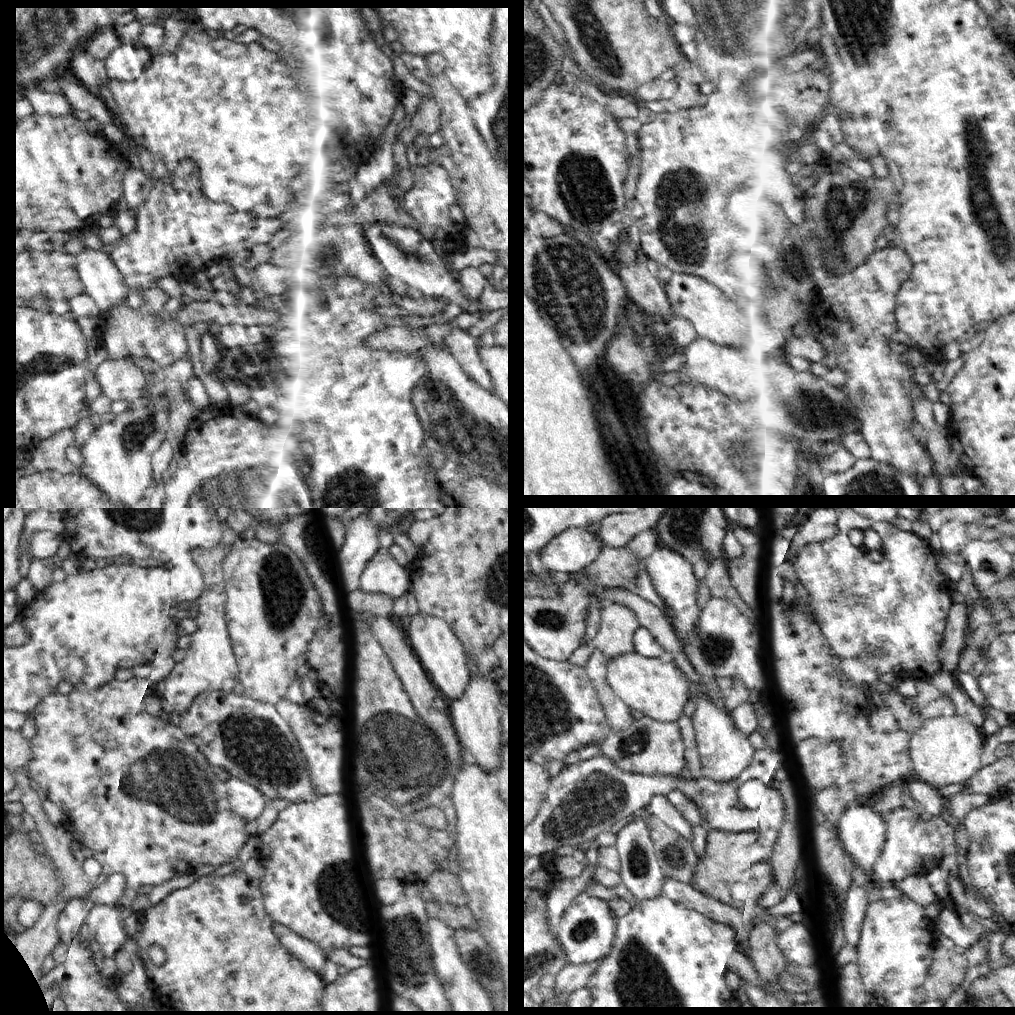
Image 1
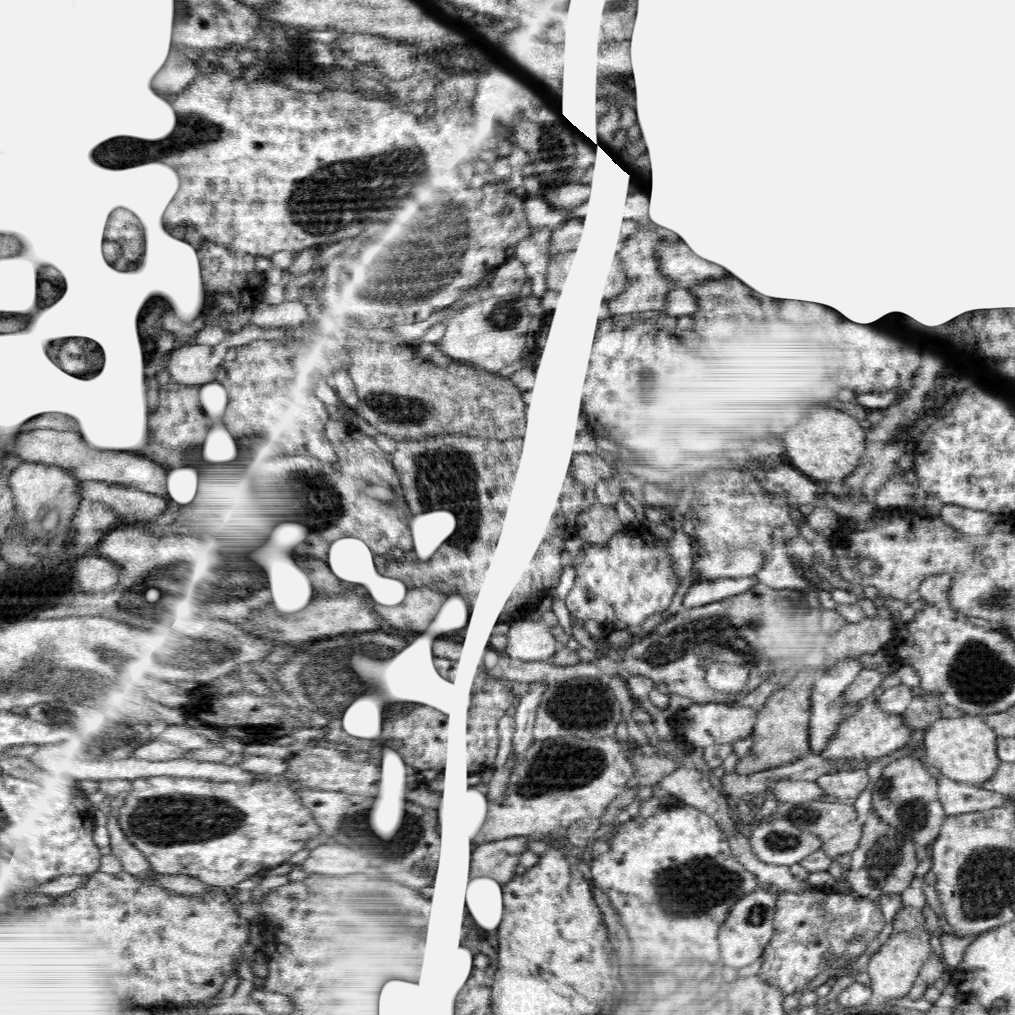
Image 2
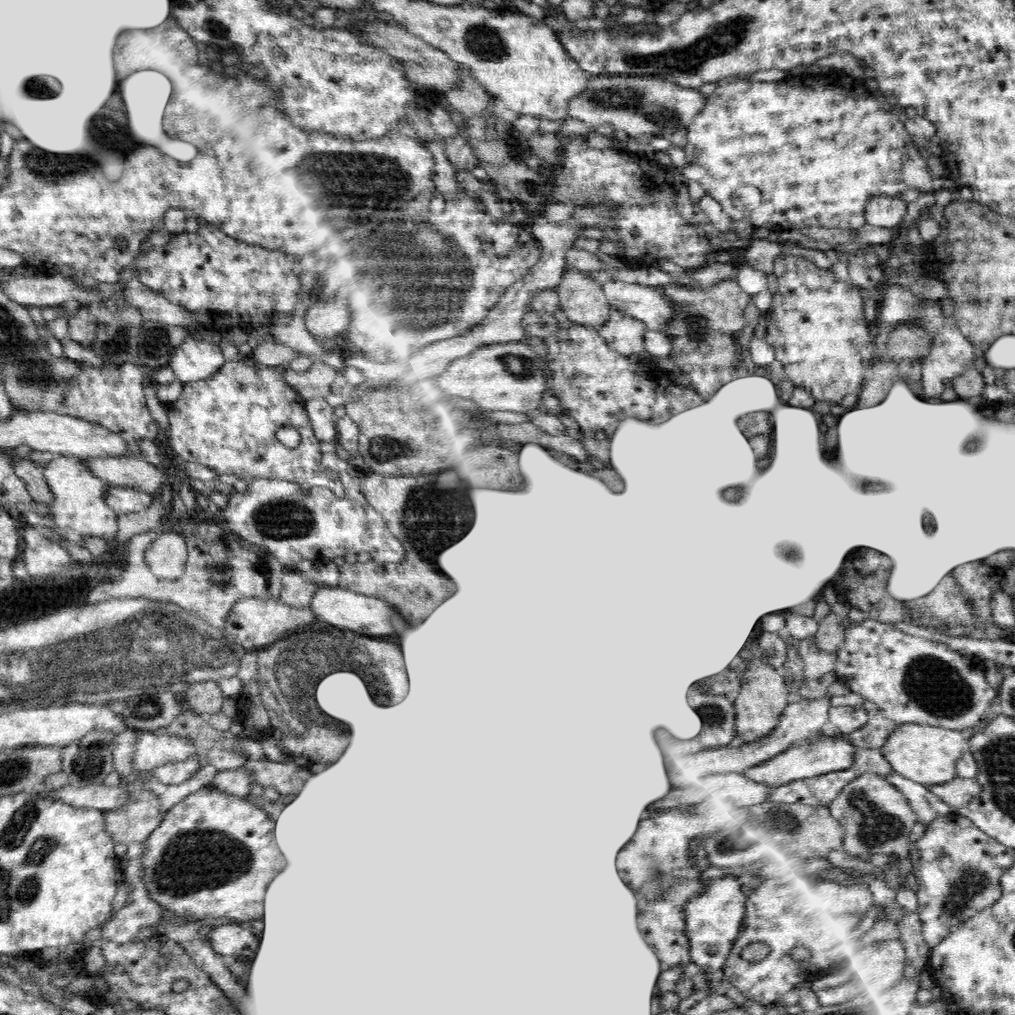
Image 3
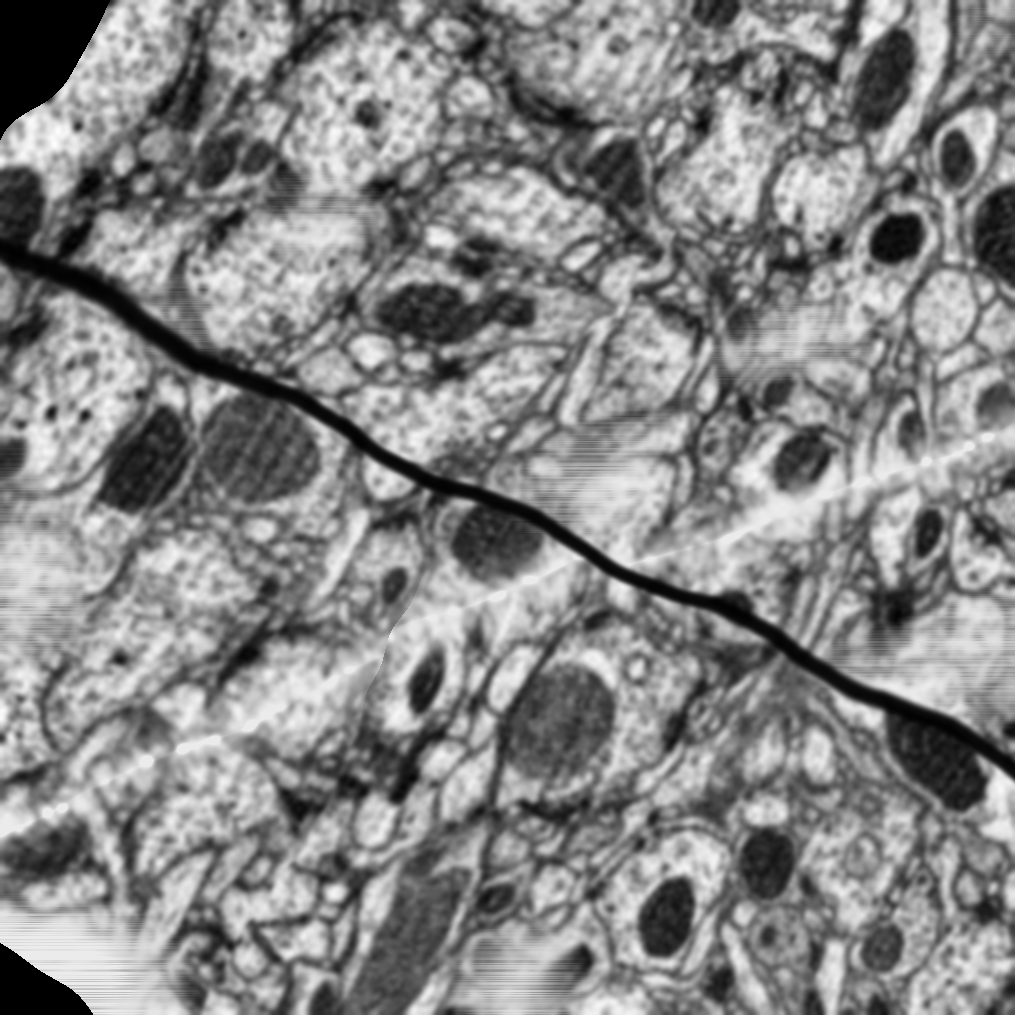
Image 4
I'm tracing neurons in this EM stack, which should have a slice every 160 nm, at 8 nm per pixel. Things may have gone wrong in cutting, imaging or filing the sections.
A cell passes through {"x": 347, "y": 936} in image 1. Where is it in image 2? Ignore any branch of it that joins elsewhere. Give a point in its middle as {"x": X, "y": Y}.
{"x": 230, "y": 831}

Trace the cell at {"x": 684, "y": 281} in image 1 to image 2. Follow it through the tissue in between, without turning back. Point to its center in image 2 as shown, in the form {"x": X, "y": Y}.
{"x": 67, "y": 449}

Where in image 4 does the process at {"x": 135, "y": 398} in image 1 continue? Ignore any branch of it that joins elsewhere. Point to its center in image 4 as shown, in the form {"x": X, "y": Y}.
{"x": 333, "y": 371}

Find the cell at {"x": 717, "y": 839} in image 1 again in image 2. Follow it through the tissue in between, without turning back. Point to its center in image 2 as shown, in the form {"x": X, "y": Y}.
{"x": 782, "y": 731}

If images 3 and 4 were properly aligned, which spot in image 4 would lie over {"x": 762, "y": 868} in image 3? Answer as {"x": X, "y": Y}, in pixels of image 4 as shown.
{"x": 969, "y": 504}

